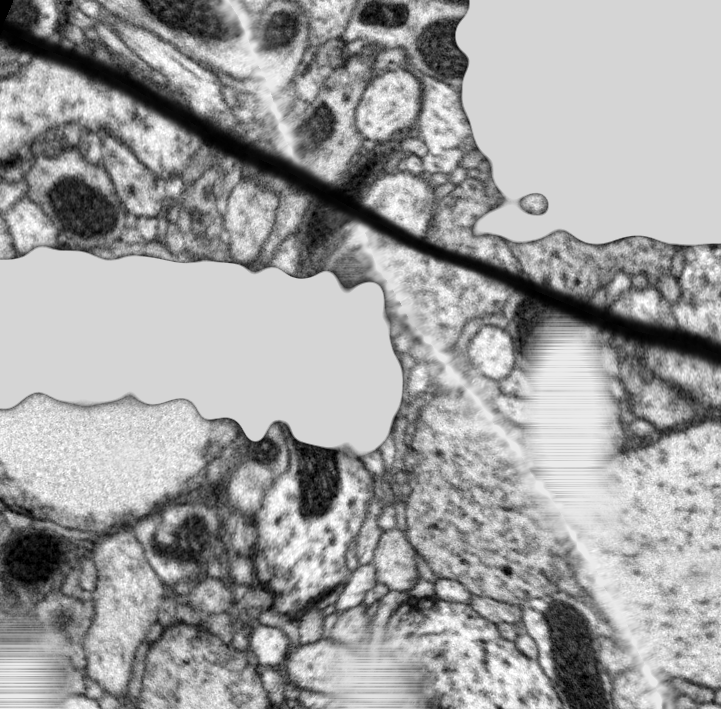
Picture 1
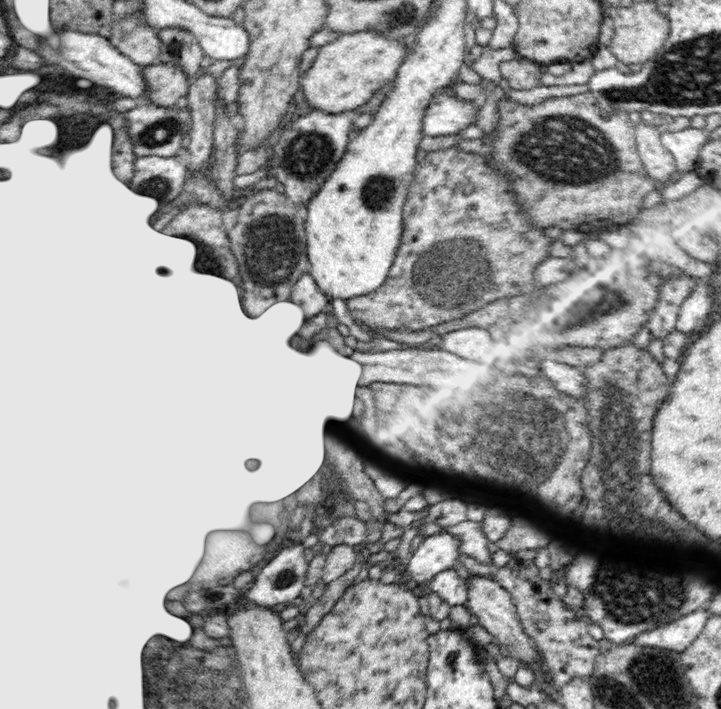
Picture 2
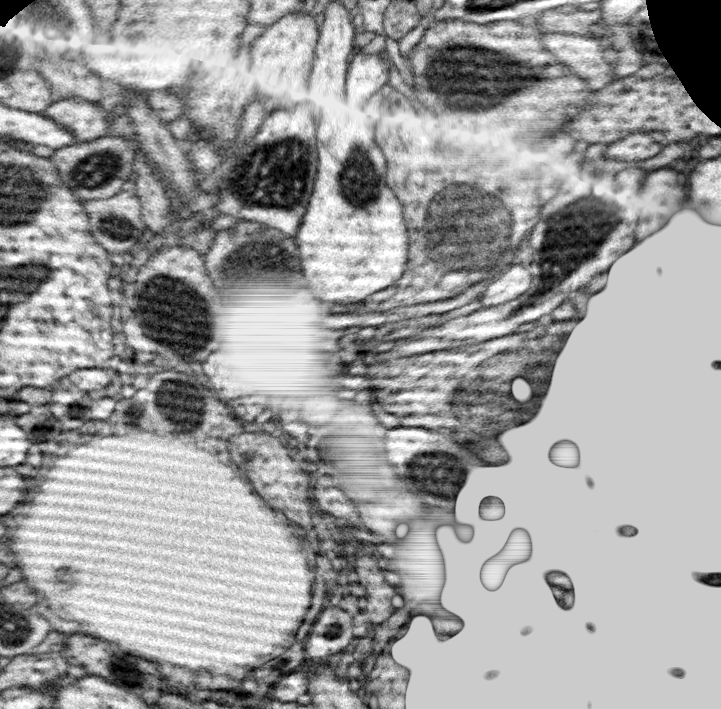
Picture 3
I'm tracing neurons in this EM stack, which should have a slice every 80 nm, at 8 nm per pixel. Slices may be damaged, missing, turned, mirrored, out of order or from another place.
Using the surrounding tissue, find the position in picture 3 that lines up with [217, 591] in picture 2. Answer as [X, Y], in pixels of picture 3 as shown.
[282, 658]

